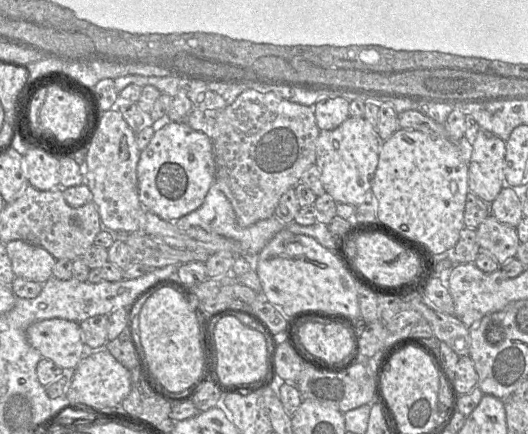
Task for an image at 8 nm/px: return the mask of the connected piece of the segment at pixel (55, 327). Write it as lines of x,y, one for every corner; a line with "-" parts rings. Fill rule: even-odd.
52,318
35,322
26,331
29,343
40,352
42,358
53,361
59,367
75,369
84,357
84,340
79,323

